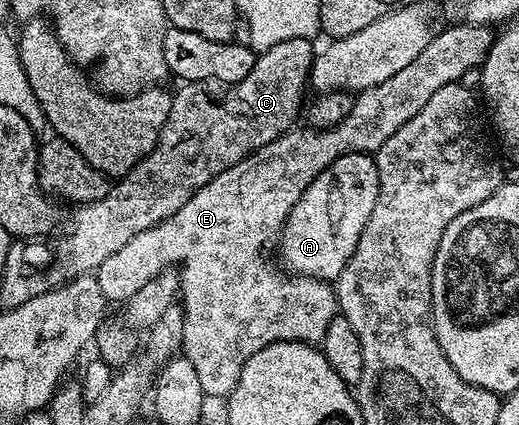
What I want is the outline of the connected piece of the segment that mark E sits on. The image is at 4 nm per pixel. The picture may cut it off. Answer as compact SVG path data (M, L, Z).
M466 23L448 24L448 29L443 29L432 36L431 41L409 63L409 67L401 67L397 75L385 79L372 89L362 90L355 97L353 111L337 123L337 127L328 129L313 129L310 127L292 128L283 133L273 143L261 147L255 153L250 153L241 163L229 167L229 171L221 171L217 179L209 179L181 211L169 215L161 223L133 235L121 251L109 255L105 263L97 270L101 295L109 303L125 303L149 279L161 275L161 271L172 267L179 269L179 291L183 307L183 319L185 329L183 331L182 356L193 363L197 370L197 380L201 382L204 394L208 398L226 398L235 390L237 379L243 370L243 364L257 355L265 347L269 347L278 341L306 341L308 343L322 342L325 335L325 327L337 316L337 302L334 288L328 282L316 281L314 277L301 277L288 275L271 266L271 257L267 252L280 240L283 232L283 224L287 222L289 211L301 199L305 187L329 167L341 155L350 153L370 153L372 155L393 135L393 131L401 131L421 107L429 102L434 94L446 84L462 82L470 69L478 70L491 50L493 33L486 25L468 25Z

